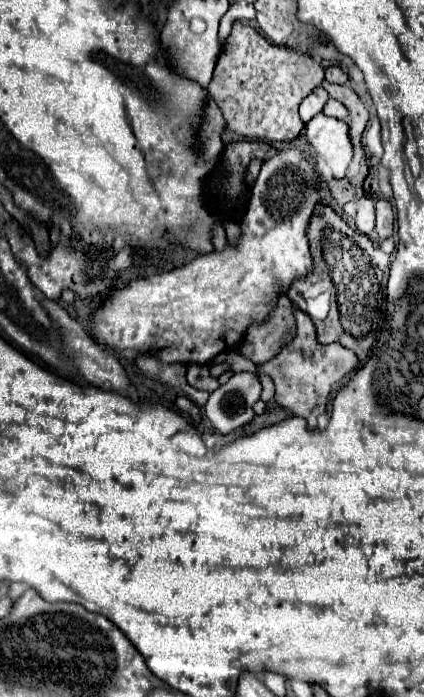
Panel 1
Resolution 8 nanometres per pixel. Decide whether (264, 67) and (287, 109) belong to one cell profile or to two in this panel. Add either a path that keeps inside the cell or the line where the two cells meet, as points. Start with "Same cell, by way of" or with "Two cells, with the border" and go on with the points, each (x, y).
Same cell, by way of (278, 96)

